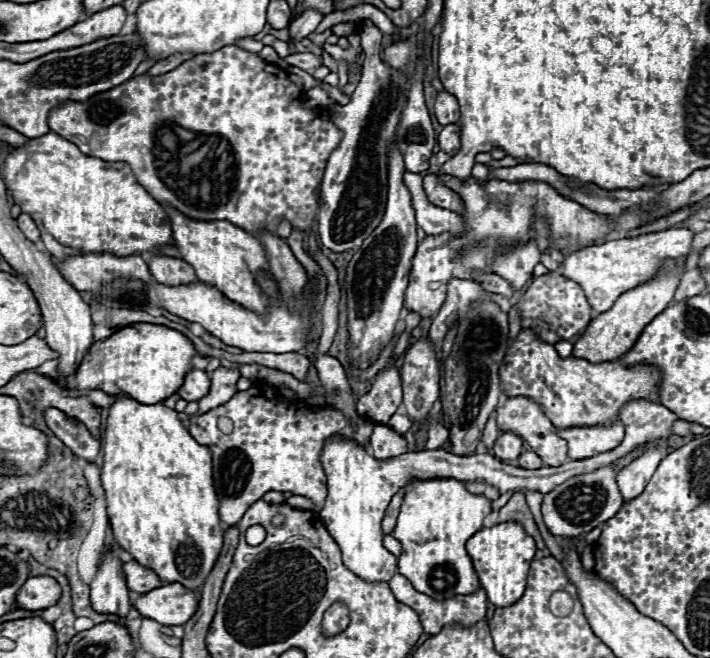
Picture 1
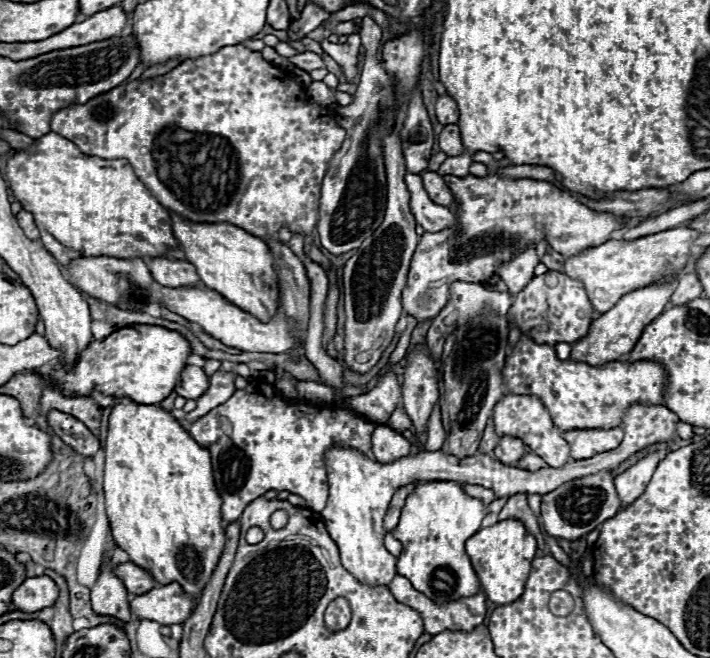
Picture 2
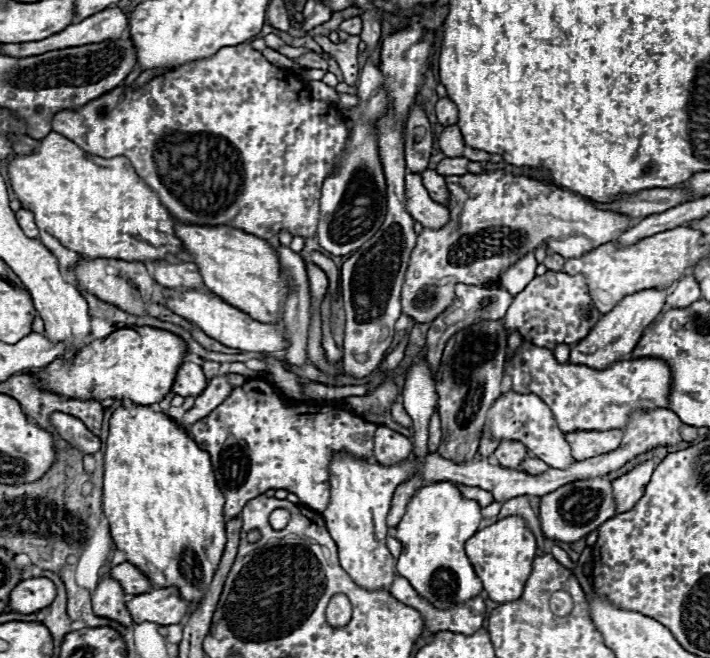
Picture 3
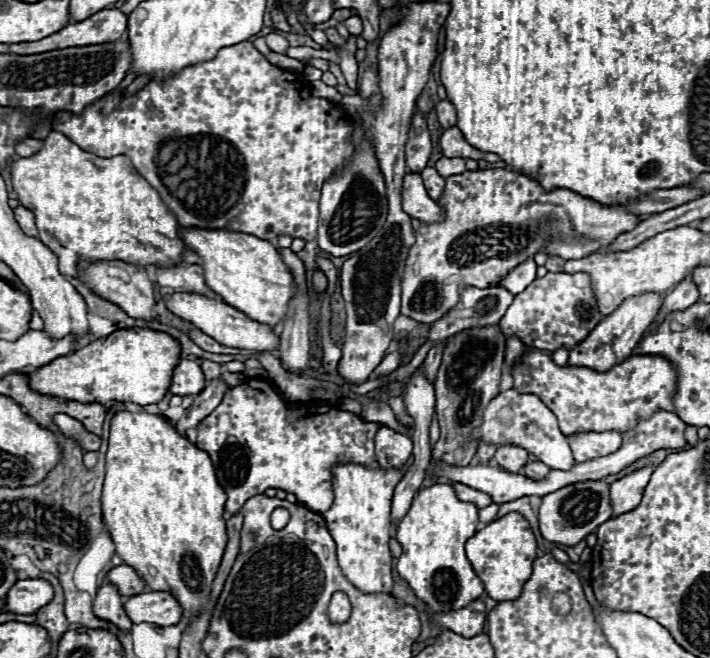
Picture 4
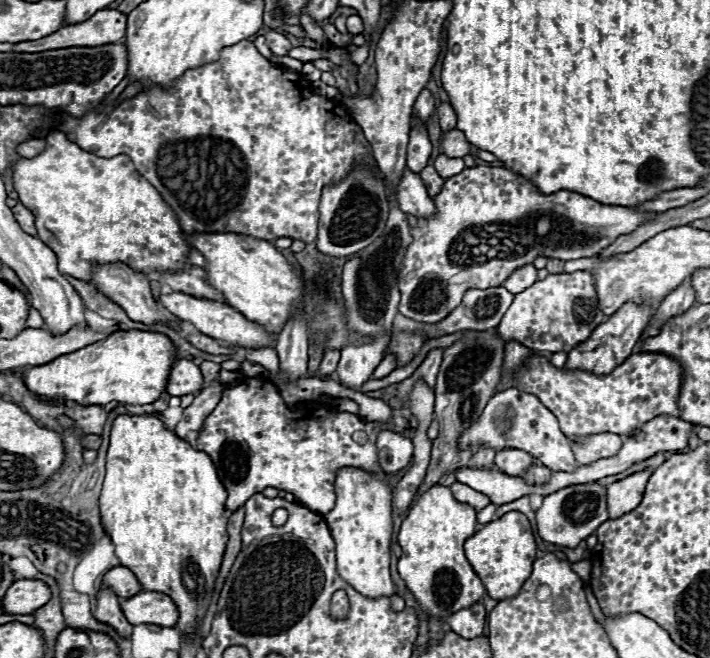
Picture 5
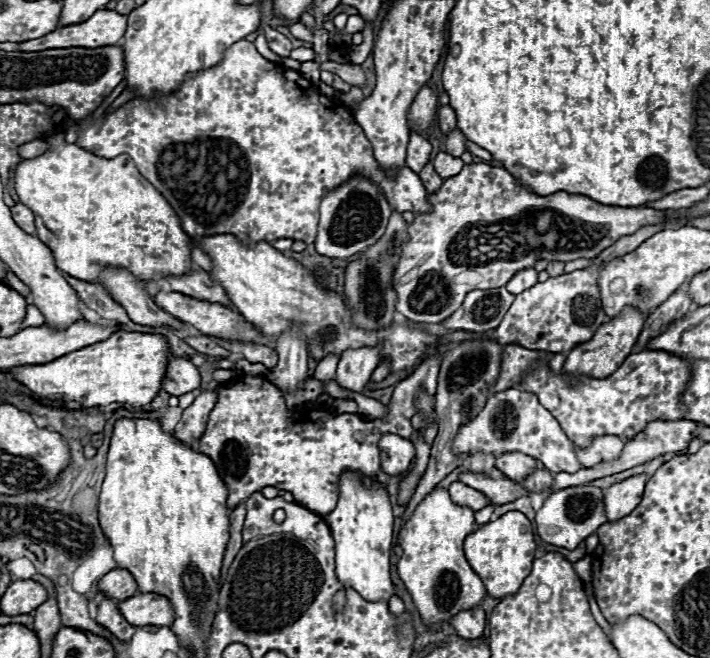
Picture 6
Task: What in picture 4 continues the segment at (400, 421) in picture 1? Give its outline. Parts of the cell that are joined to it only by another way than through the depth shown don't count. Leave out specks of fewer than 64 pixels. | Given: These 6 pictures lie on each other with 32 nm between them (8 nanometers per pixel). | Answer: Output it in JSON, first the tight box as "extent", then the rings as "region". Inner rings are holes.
{"extent":[388,396,414,427],"region":[[[401,396],[392,397],[388,405],[391,407],[396,419],[400,420],[407,427],[414,426],[414,419],[405,412],[404,402]]]}

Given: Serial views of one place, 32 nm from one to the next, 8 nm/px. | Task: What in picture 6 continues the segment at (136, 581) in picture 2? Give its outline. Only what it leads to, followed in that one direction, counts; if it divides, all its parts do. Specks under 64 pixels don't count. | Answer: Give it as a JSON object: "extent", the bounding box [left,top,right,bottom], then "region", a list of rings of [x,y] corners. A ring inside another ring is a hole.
{"extent":[98,568,138,600],"region":[[[114,568],[100,580],[98,592],[104,592],[116,600],[126,600],[126,598],[132,598],[138,594],[138,586],[128,570]]]}

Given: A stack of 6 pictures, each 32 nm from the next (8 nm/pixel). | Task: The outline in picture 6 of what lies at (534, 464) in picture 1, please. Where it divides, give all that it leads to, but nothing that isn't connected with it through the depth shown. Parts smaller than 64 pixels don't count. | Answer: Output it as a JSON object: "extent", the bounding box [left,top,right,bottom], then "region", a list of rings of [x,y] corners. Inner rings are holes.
{"extent":[524,468,552,490],"region":[[[536,468],[528,478],[524,478],[524,486],[530,490],[544,490],[552,484],[552,474],[546,468]]]}

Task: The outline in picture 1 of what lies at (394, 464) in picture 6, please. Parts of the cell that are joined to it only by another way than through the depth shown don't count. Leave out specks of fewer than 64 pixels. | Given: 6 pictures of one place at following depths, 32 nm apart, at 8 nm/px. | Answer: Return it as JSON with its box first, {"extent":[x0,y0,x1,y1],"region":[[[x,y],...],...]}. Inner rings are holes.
{"extent":[370,424,406,458],"region":[[[374,424],[370,436],[370,448],[376,458],[392,458],[406,454],[406,440],[386,424]]]}

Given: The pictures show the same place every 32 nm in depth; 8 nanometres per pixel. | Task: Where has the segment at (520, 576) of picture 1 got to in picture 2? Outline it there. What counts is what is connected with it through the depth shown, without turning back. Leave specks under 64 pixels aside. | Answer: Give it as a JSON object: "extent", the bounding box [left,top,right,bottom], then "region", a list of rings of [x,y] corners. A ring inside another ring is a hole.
{"extent":[466,520,536,606],"region":[[[502,520],[490,528],[478,530],[472,538],[468,538],[466,552],[488,600],[492,600],[496,606],[506,606],[522,596],[526,578],[530,574],[530,562],[536,554],[536,540],[526,532],[520,520]]]}

